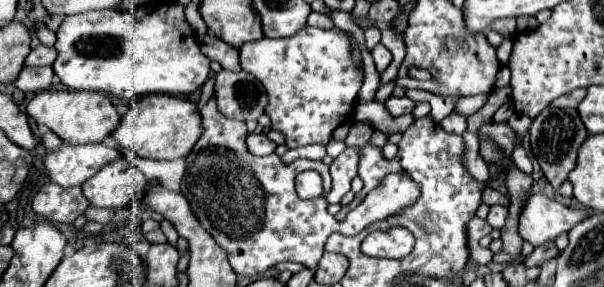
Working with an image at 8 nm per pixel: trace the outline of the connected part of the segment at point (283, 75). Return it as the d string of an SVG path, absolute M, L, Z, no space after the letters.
M310 26L290 38L262 38L240 48L240 64L266 88L268 106L264 112L270 116L270 126L284 134L286 146L328 144L332 132L350 120L364 80L364 66L354 62L352 48L354 38L350 32Z

